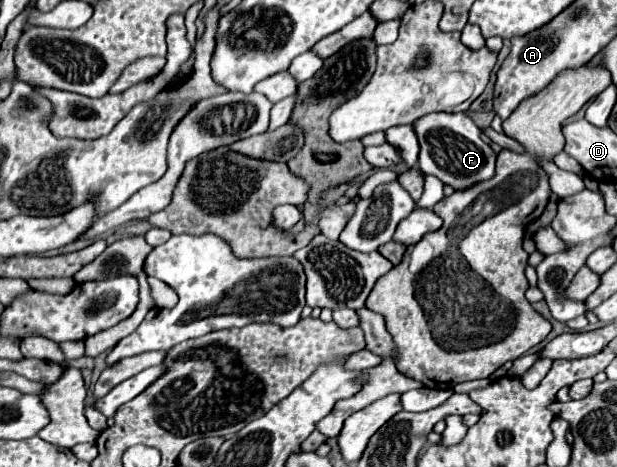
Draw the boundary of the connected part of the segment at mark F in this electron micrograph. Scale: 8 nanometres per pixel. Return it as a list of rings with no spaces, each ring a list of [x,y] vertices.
[[[431,113],[415,121],[415,133],[419,137],[419,169],[425,175],[435,175],[455,191],[469,189],[495,175],[497,153],[489,143],[481,139],[481,129],[465,113]]]

